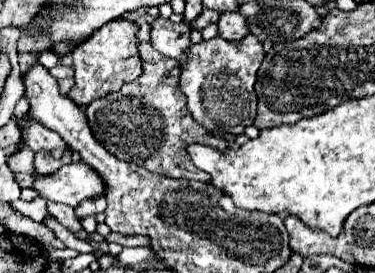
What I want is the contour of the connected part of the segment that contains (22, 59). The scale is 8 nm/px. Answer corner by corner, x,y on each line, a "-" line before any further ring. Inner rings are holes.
32,51
32,53
18,53
18,65
20,65
20,75
22,75
22,77
30,71
30,67
34,67
36,63
40,63
40,61
38,61
38,57
40,57
40,51

